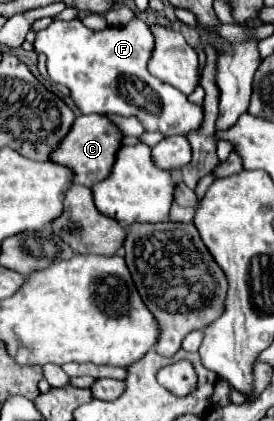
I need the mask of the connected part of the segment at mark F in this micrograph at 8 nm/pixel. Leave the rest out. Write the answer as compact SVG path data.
M133 18L125 26L109 26L105 30L89 30L81 20L55 20L37 32L35 50L47 56L51 80L71 90L71 98L81 114L113 112L135 116L147 132L161 132L163 136L187 136L203 124L203 106L189 102L183 92L147 72L153 34L139 18Z

